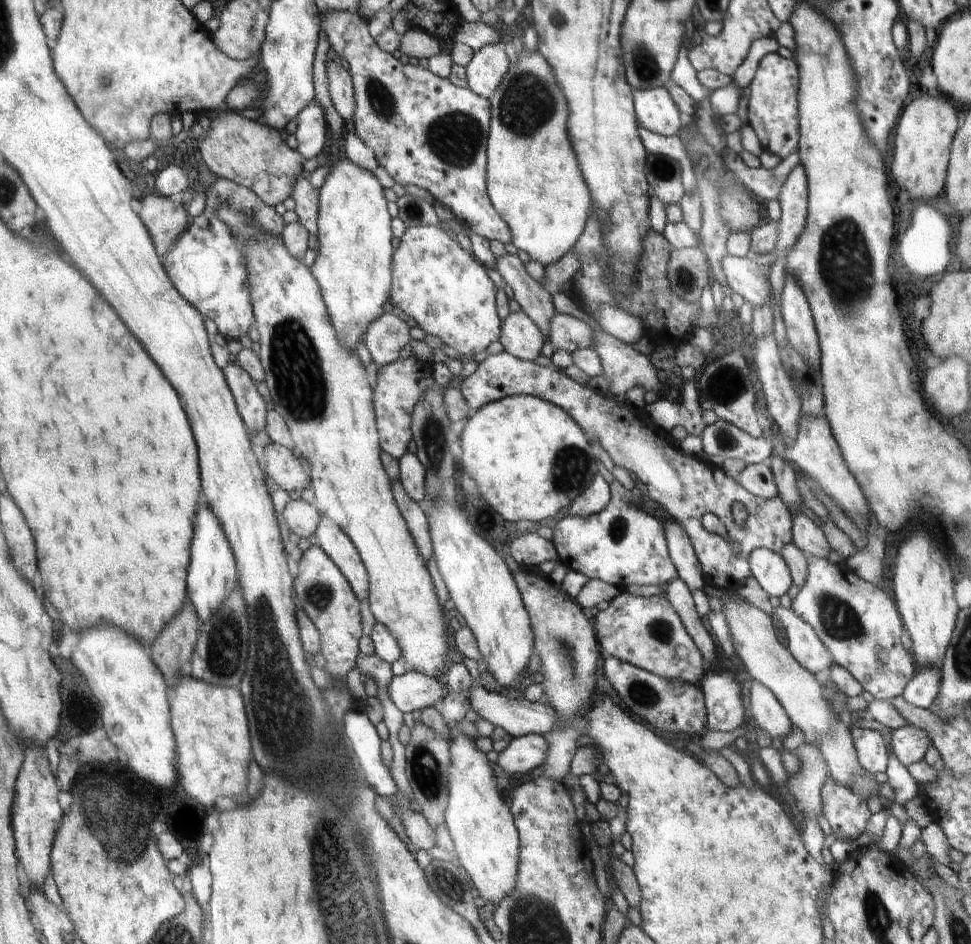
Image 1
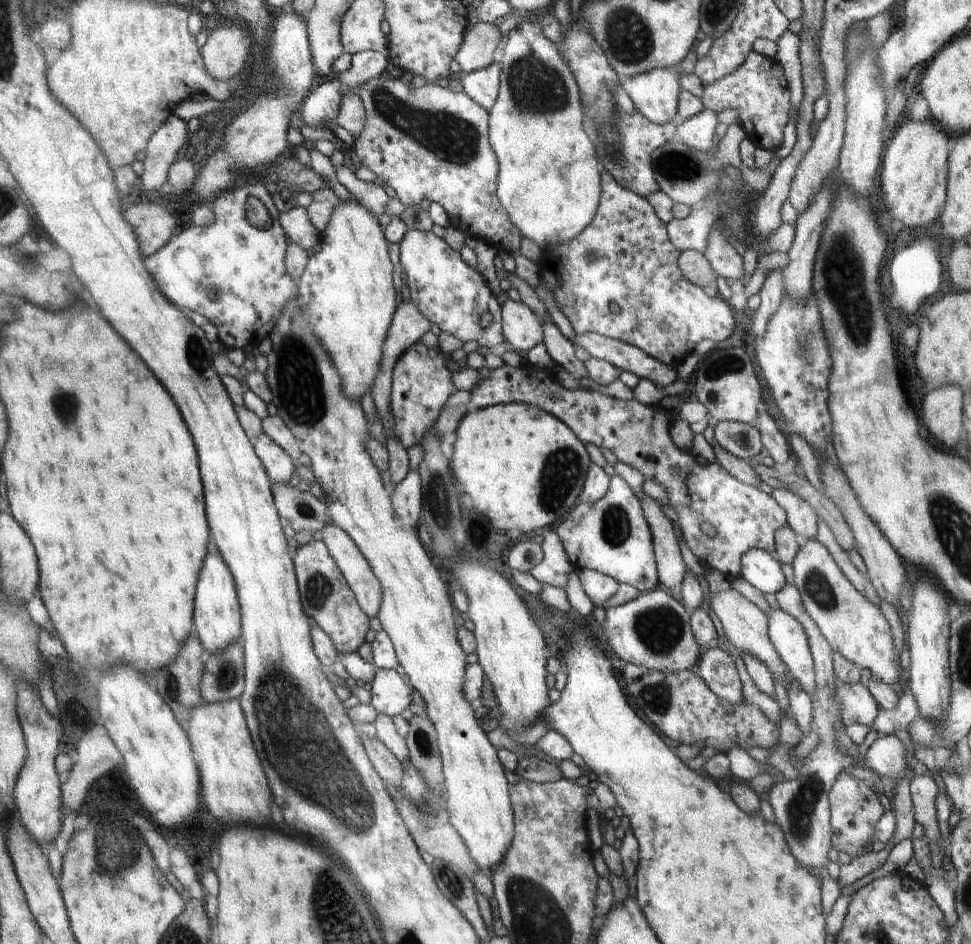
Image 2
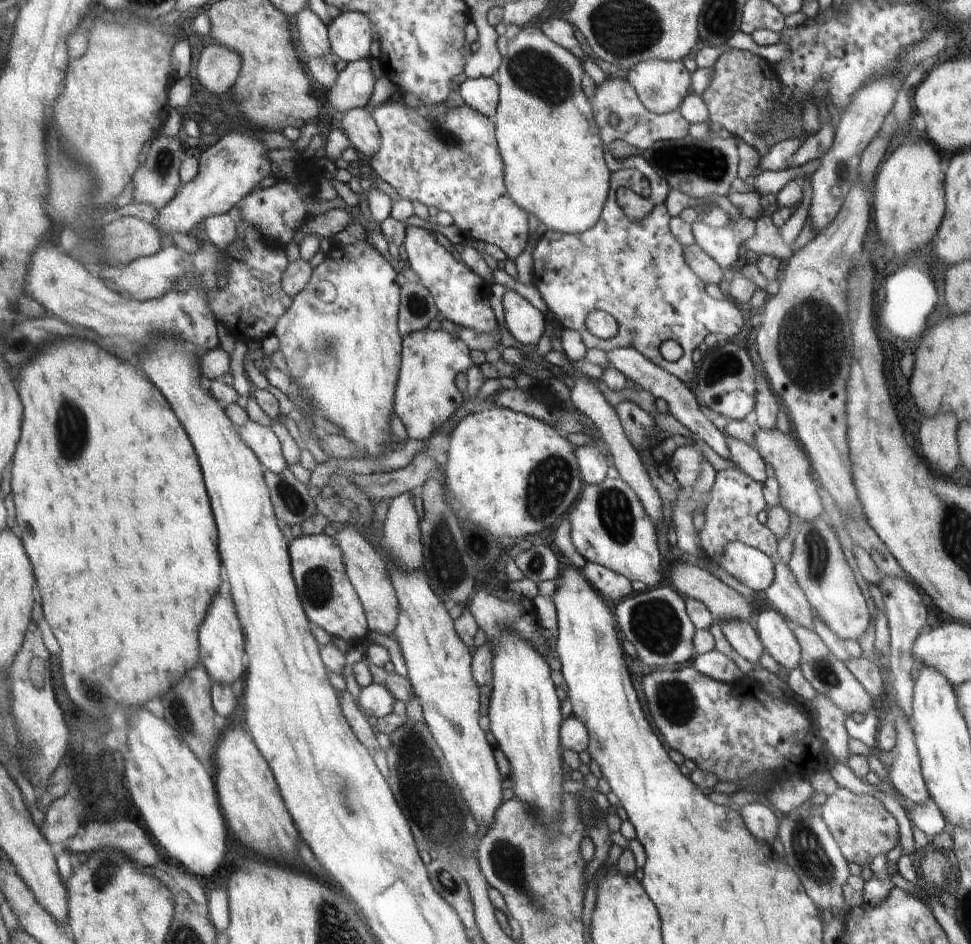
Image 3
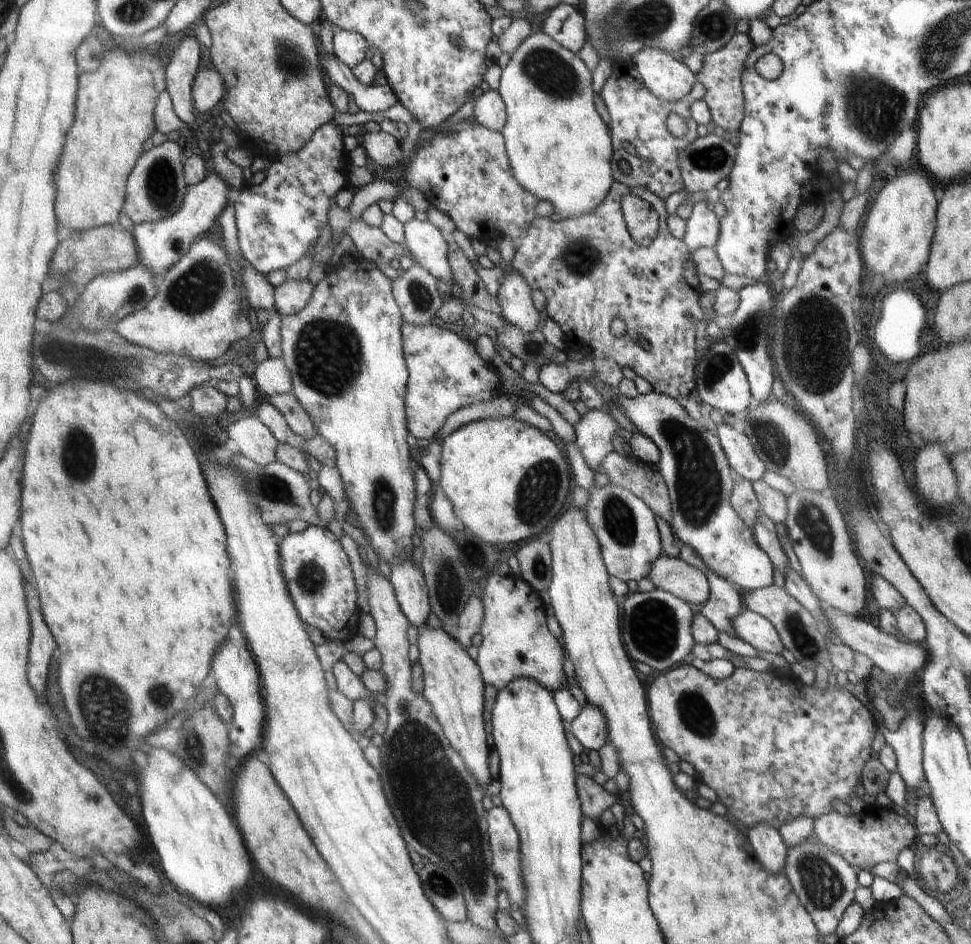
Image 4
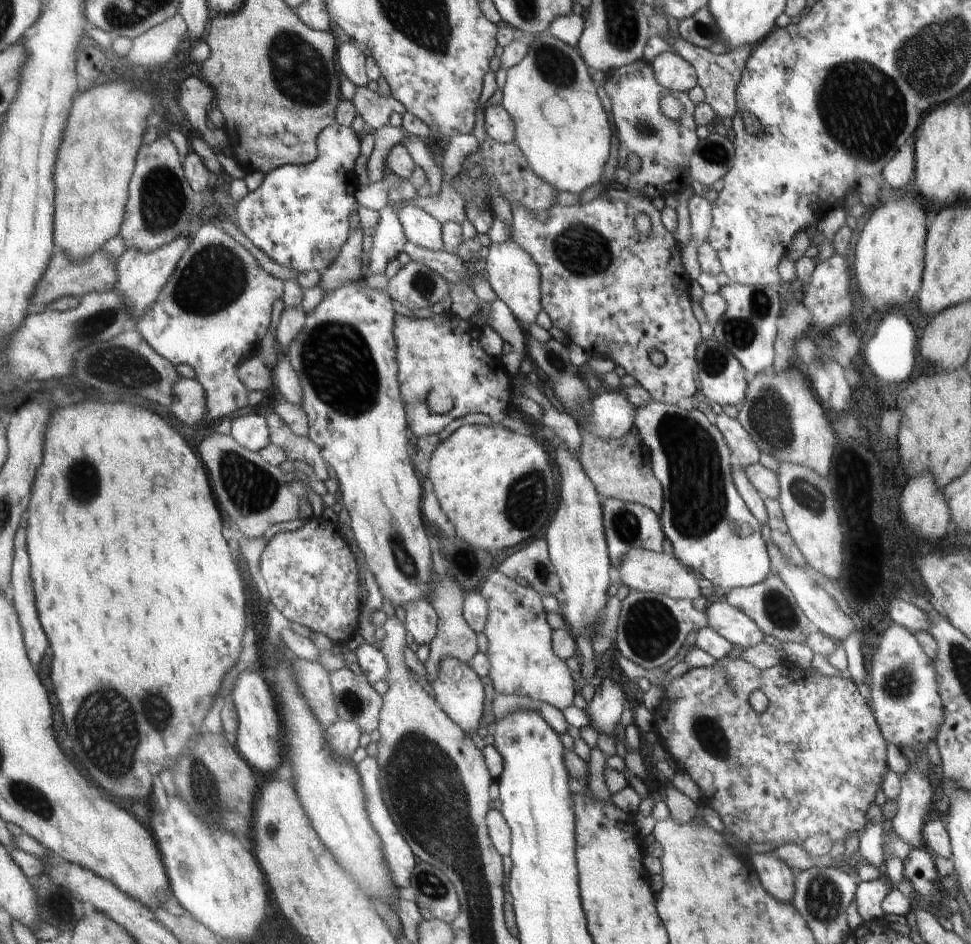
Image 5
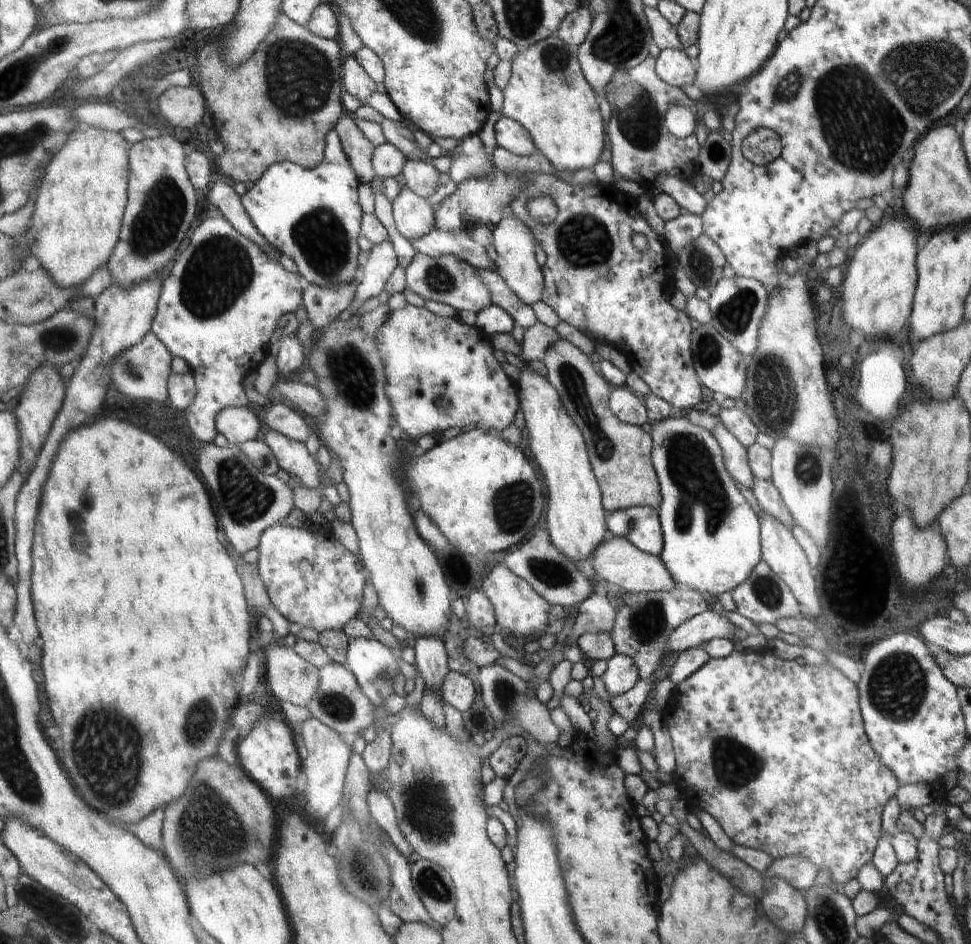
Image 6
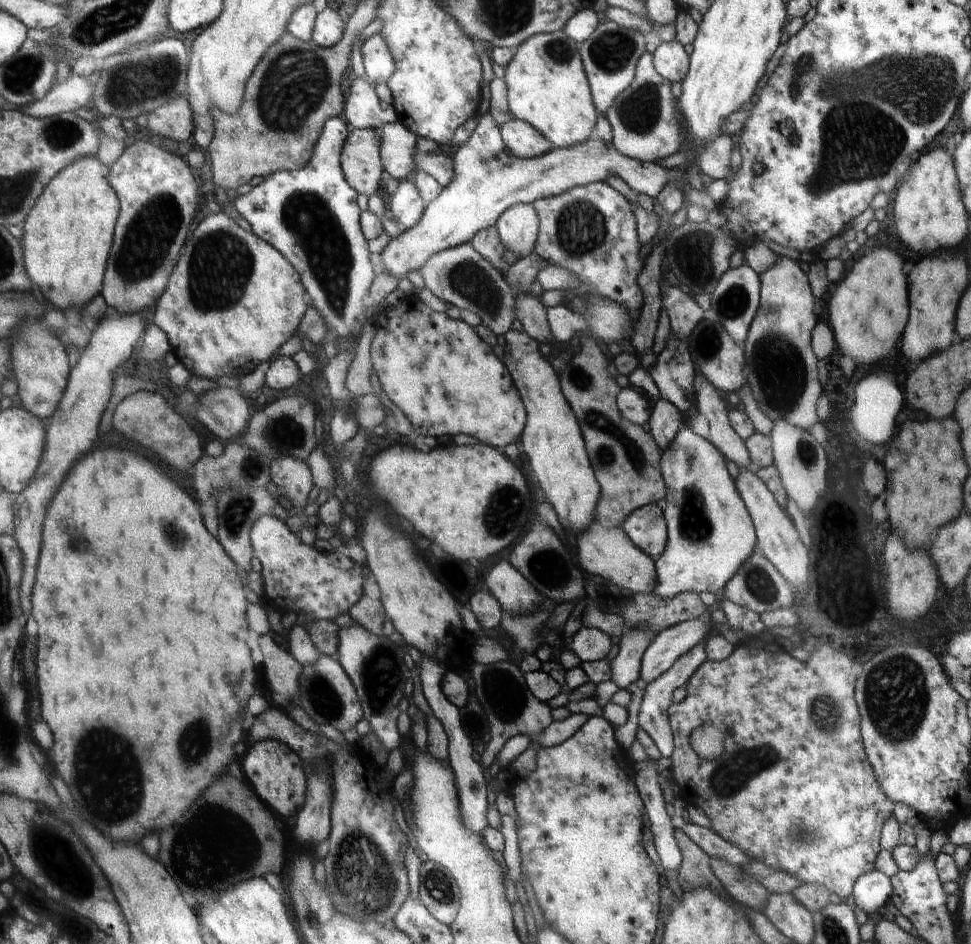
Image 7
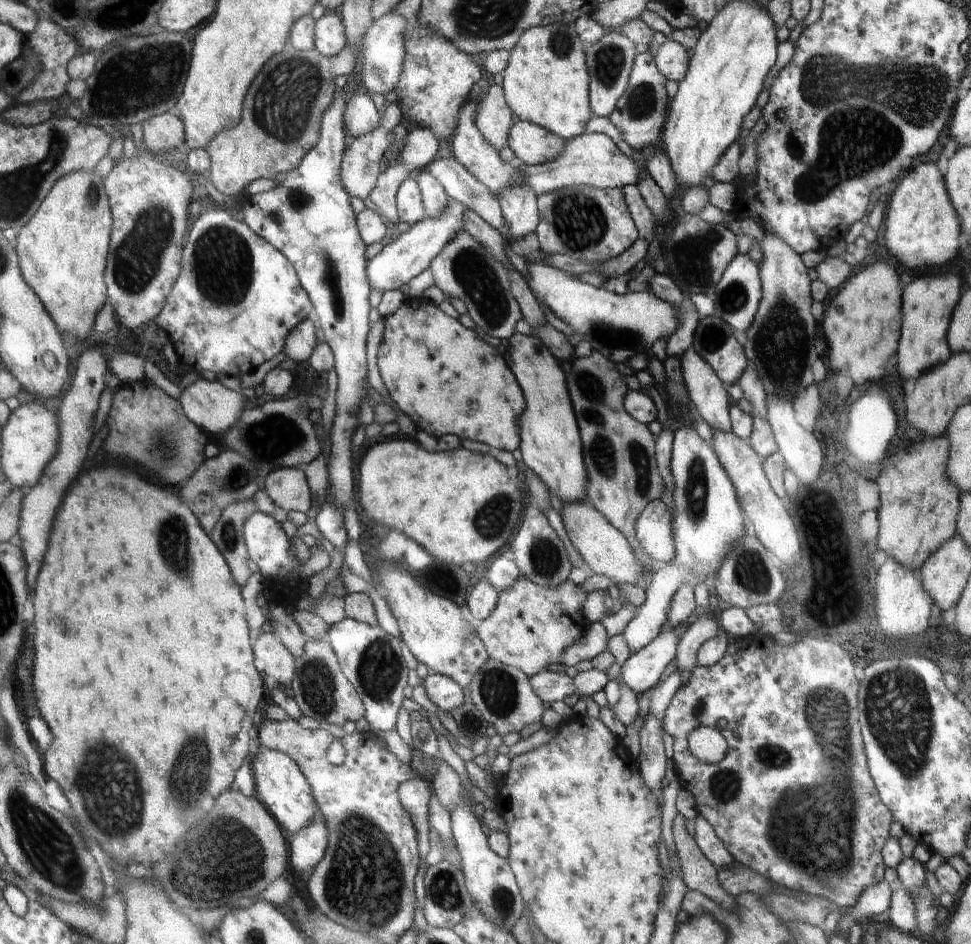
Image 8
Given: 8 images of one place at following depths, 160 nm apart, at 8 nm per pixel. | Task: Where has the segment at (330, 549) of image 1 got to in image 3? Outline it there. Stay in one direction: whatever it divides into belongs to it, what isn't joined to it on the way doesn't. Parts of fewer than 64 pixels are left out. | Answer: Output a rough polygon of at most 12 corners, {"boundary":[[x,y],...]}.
{"boundary":[[353,520],[334,538],[370,630],[388,635],[401,609],[387,562]]}

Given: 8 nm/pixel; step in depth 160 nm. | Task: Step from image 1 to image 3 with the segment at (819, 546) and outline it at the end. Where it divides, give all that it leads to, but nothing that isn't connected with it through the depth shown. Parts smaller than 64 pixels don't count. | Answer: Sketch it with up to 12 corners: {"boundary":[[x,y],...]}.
{"boundary":[[776,427],[753,444],[772,465],[779,502],[802,521],[824,514],[810,460]]}

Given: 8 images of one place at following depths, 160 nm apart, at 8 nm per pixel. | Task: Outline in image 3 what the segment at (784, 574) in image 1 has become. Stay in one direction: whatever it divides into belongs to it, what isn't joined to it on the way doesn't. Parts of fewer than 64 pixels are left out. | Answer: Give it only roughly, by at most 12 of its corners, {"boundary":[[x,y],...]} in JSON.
{"boundary":[[740,541],[717,566],[759,596],[776,580],[770,556]]}

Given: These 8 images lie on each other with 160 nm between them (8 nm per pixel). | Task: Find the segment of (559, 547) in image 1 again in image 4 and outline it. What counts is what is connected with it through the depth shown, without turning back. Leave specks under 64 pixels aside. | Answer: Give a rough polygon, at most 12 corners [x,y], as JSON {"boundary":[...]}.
{"boundary":[[574,441],[566,458],[588,490],[584,512],[610,576],[648,577],[662,552],[650,507],[625,488],[593,484]]}

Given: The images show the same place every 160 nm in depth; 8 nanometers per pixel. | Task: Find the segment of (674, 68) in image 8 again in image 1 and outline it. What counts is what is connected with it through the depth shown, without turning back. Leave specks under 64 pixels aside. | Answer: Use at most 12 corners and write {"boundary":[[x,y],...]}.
{"boundary":[[665,86],[634,90],[637,122],[678,135],[681,112]]}

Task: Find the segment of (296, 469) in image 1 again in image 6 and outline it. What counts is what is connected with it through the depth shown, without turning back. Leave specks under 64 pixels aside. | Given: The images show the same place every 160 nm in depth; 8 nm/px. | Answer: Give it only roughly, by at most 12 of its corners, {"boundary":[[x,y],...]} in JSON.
{"boundary":[[229,406],[217,425],[232,445],[260,438],[258,417]]}

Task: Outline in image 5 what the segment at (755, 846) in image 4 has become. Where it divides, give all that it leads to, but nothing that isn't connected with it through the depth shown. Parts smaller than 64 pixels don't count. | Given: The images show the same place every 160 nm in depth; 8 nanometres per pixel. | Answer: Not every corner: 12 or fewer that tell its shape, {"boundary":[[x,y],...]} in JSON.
{"boundary":[[770,853],[750,861],[762,886],[792,902],[796,871]]}

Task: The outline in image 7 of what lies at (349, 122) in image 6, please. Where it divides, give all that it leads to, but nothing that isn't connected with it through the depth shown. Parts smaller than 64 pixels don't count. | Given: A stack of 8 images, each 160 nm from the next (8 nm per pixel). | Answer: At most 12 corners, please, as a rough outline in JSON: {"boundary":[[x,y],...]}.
{"boundary":[[350,128],[341,169],[370,196],[382,186],[377,130]]}

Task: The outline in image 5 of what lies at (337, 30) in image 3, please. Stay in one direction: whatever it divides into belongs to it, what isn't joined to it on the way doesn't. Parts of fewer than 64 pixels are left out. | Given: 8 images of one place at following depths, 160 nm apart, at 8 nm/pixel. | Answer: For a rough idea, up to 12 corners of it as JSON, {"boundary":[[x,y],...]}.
{"boundary":[[342,34],[338,64],[356,87],[370,82],[364,54]]}

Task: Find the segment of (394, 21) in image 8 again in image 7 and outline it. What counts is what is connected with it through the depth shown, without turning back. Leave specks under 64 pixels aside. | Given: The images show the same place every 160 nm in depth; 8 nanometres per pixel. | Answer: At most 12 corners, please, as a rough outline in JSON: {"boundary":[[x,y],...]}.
{"boundary":[[380,33],[365,38],[361,54],[369,82],[386,83],[395,60]]}

